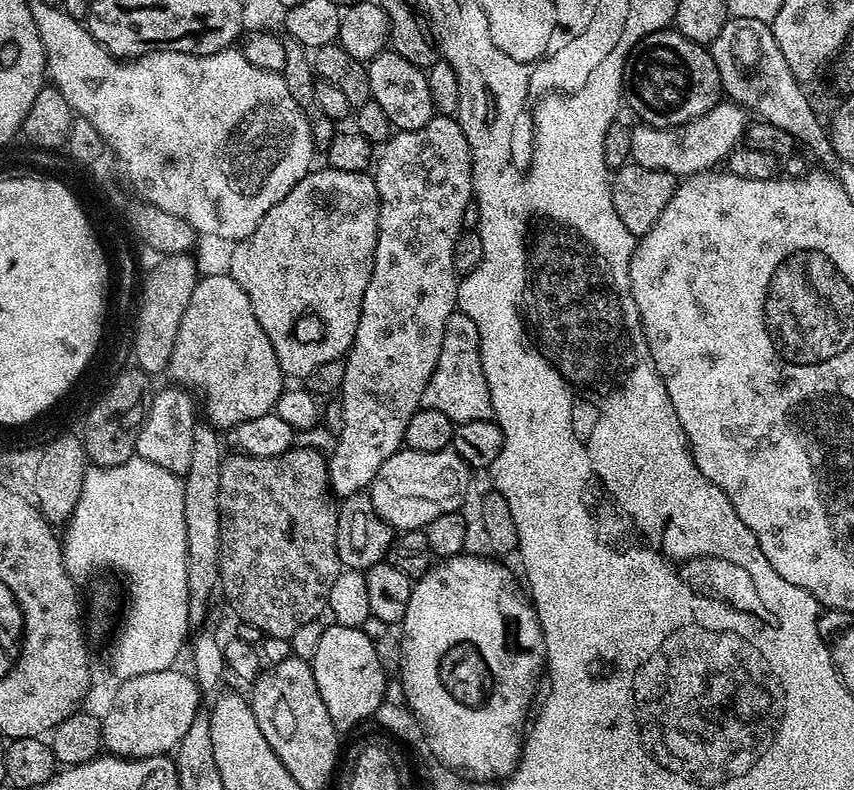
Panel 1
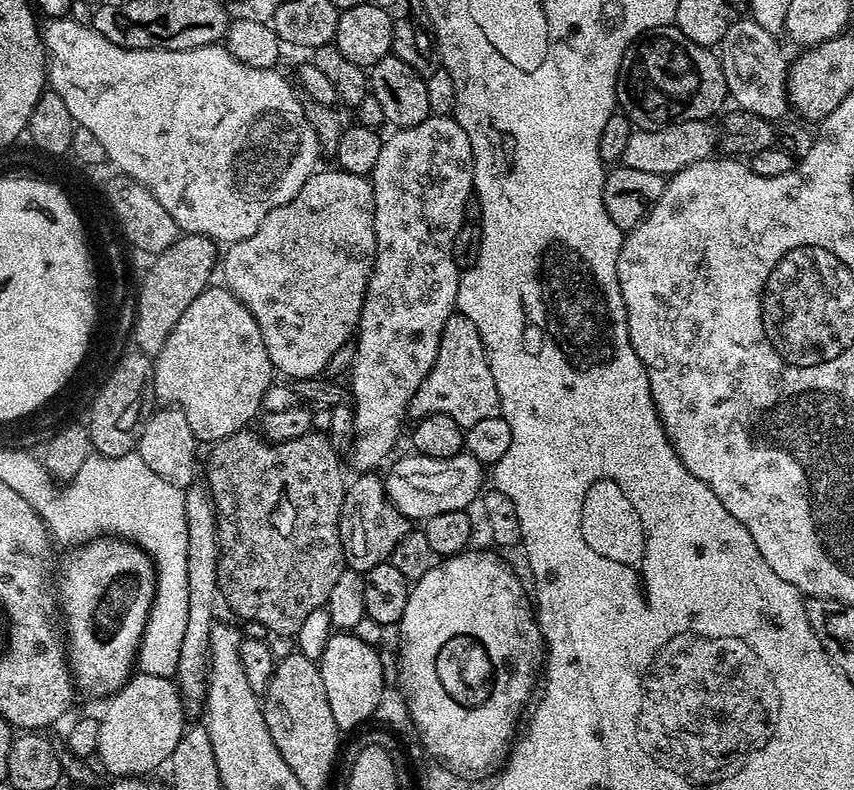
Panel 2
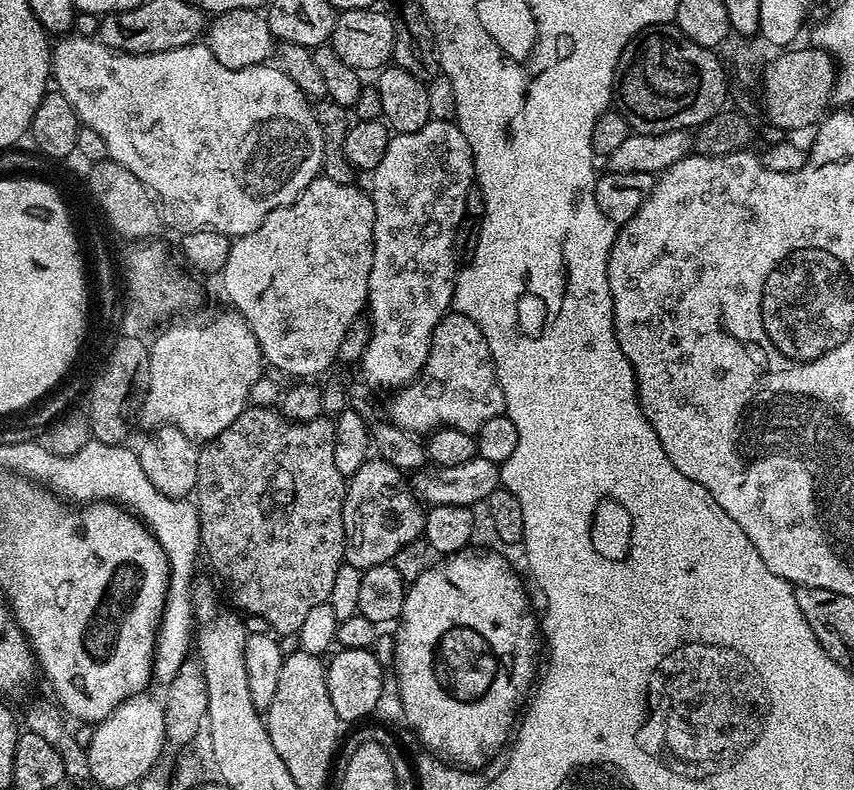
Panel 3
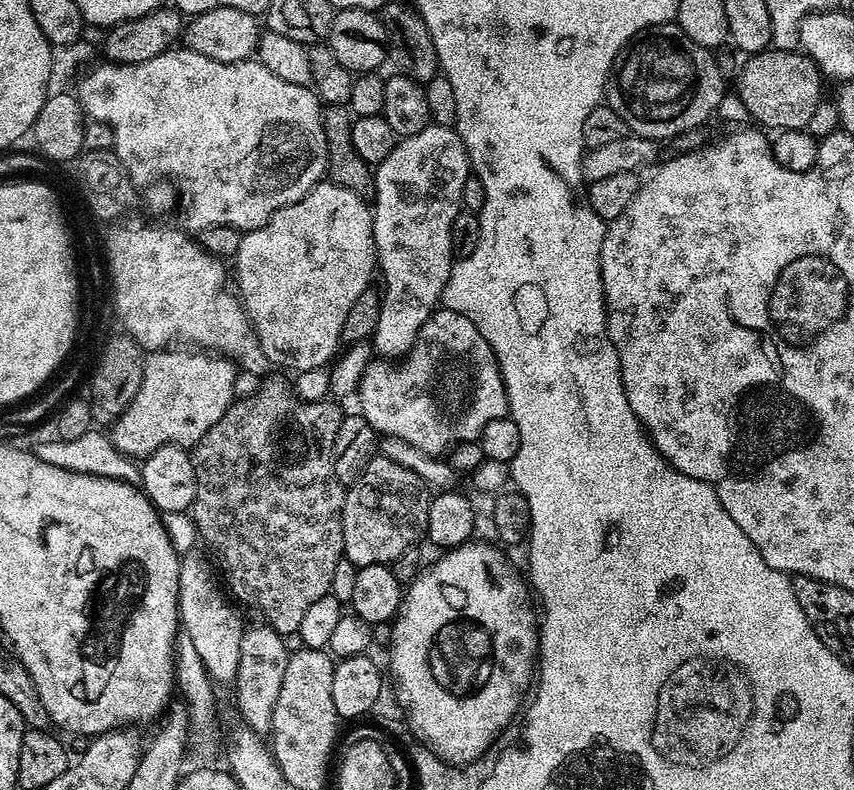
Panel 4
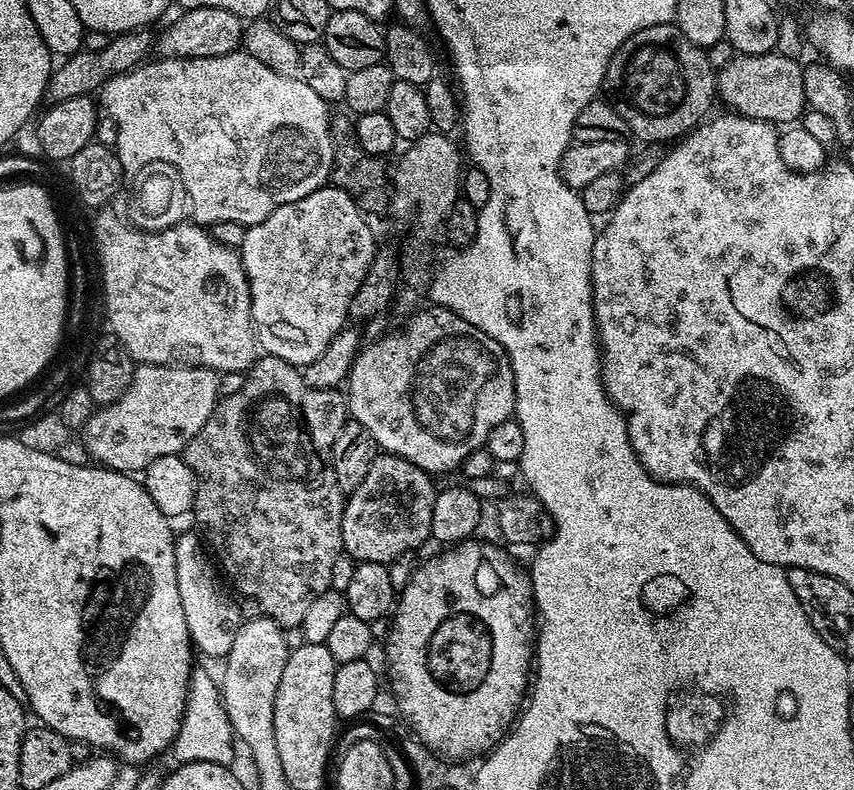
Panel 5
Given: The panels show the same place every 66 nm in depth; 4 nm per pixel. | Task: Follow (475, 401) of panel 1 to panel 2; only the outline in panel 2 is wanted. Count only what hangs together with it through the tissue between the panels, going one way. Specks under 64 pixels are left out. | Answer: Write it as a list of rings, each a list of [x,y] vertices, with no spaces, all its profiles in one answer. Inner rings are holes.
[[[454,314],[446,322],[438,346],[438,358],[430,374],[426,374],[422,386],[418,386],[411,411],[416,414],[450,414],[450,418],[454,418],[454,422],[458,422],[465,430],[474,426],[474,422],[482,422],[482,418],[499,413],[498,386],[494,386],[494,374],[490,374],[478,326],[474,326],[470,318]]]

